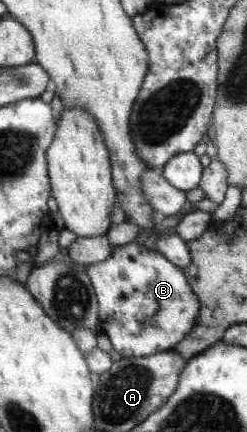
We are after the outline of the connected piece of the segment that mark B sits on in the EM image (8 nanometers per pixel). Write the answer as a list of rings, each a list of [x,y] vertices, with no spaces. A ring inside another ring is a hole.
[[[129,238],[122,246],[116,246],[106,260],[82,268],[96,295],[97,327],[107,335],[111,348],[122,358],[144,357],[171,350],[196,324],[200,311],[199,299],[192,293],[183,270],[155,250],[147,250]]]

